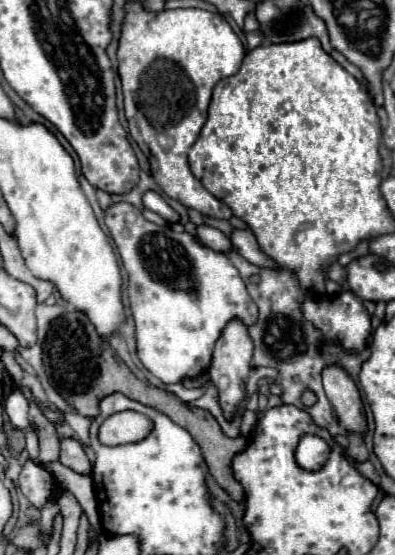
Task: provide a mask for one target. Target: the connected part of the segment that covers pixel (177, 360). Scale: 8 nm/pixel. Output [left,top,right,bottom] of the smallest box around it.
[105,203,257,383]

